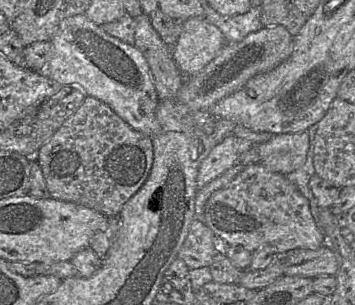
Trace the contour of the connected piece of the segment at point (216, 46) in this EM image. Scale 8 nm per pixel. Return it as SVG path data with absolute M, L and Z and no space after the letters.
M192 17L183 22L180 35L172 47L172 55L180 71L189 76L202 70L226 43L218 27L209 23L204 17Z

